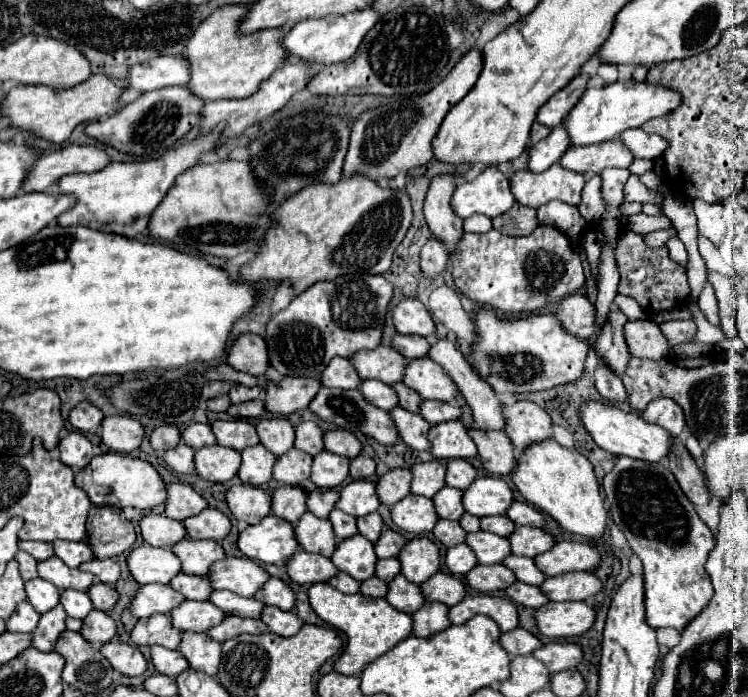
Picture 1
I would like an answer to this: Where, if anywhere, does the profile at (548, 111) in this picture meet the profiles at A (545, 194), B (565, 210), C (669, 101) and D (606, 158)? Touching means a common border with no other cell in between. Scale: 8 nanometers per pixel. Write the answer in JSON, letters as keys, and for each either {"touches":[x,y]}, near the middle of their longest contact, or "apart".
{"A":"apart","B":"apart","C":{"touches":[573,106]},"D":"apart"}

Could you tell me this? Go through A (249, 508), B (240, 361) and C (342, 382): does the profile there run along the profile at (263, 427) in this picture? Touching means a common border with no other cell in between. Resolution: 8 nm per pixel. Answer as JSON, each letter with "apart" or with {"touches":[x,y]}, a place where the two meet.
{"A":"apart","B":"apart","C":"apart"}

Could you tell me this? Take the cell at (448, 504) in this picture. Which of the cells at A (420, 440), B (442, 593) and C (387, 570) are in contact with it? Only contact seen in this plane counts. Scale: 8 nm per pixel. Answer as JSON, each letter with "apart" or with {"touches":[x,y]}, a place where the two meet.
{"A":"apart","B":"apart","C":"apart"}

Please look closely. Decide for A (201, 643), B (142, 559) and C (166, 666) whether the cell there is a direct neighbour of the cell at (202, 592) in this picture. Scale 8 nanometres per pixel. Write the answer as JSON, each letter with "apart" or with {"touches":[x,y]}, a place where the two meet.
{"A":"apart","B":{"touches":[174,577]},"C":"apart"}

